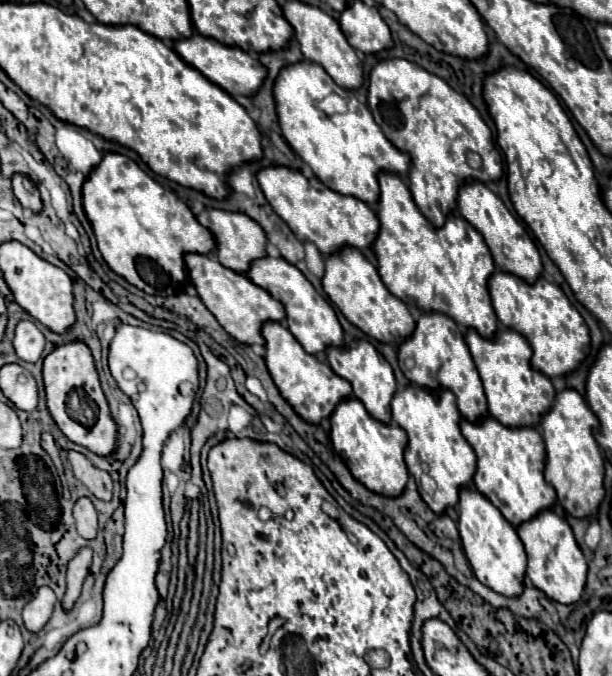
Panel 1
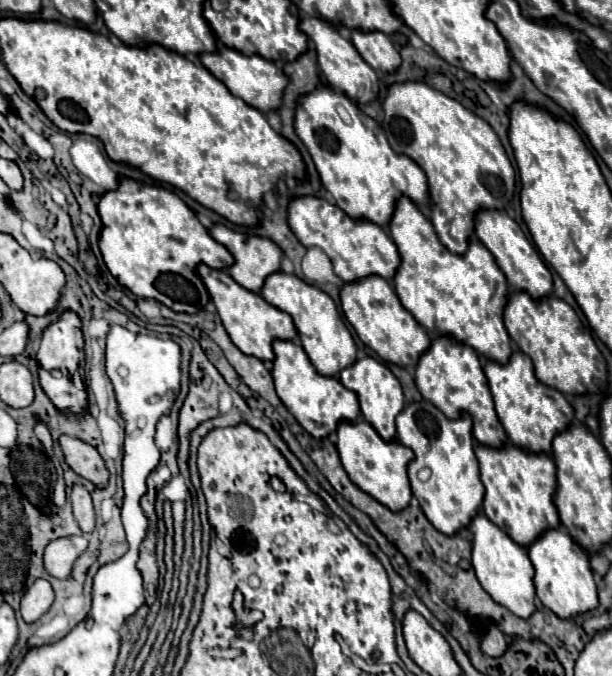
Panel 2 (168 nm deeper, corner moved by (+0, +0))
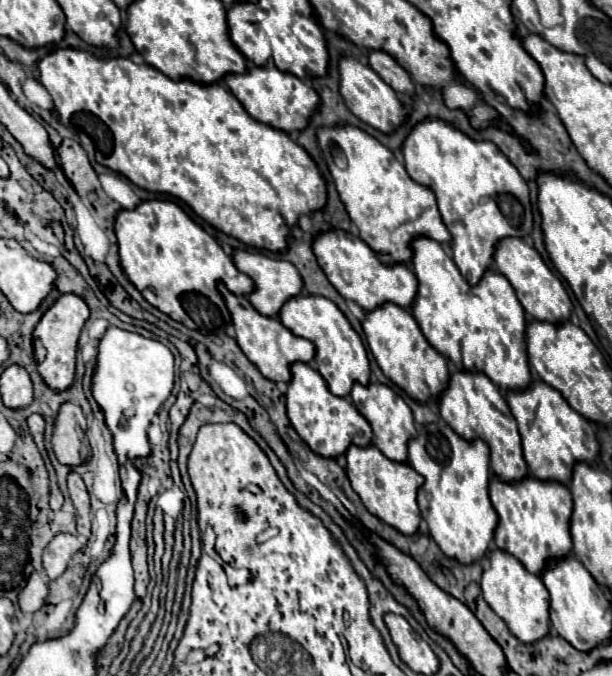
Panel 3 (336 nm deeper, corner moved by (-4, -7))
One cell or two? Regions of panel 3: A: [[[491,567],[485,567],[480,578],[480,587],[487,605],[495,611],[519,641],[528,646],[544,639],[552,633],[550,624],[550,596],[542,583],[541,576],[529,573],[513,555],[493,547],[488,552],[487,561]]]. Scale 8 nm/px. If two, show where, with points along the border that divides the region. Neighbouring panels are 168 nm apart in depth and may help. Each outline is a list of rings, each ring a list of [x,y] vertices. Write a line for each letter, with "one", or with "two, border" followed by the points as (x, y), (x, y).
A: one

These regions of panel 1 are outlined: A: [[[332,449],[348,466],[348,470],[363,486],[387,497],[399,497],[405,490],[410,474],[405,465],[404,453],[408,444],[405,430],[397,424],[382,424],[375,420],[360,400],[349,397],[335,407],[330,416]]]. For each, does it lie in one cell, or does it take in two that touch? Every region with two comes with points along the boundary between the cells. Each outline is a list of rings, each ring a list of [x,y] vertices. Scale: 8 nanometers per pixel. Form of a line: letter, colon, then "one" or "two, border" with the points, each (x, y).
A: one

